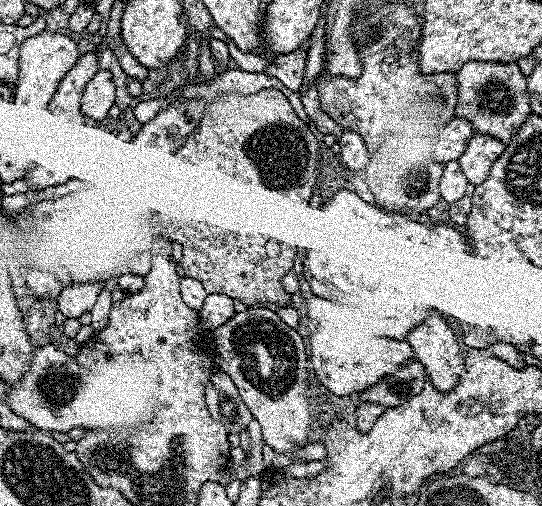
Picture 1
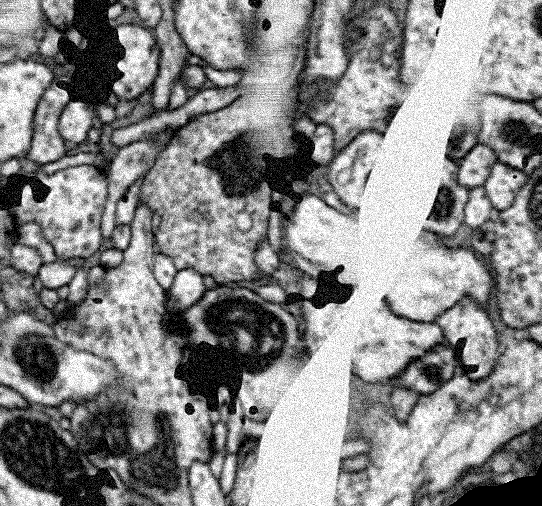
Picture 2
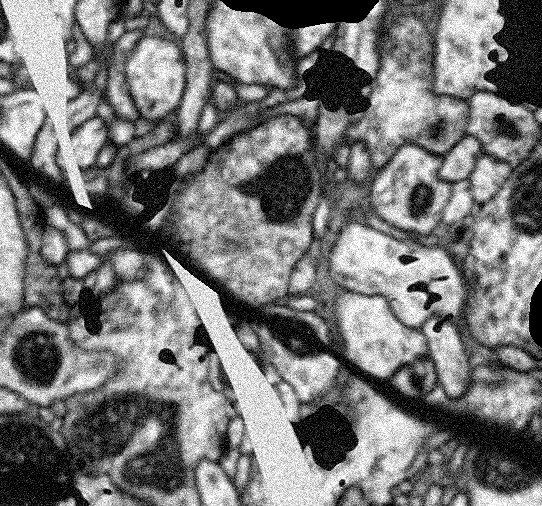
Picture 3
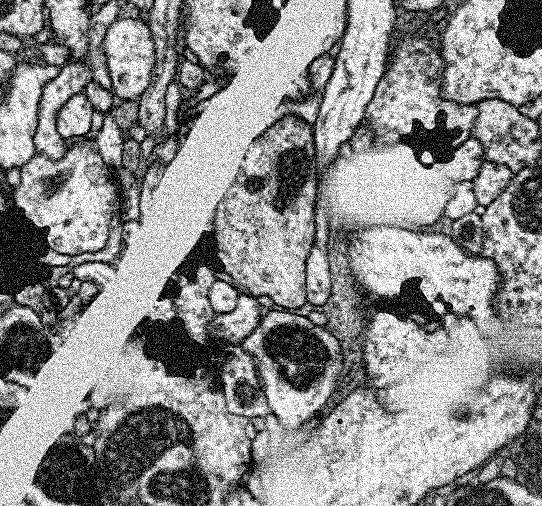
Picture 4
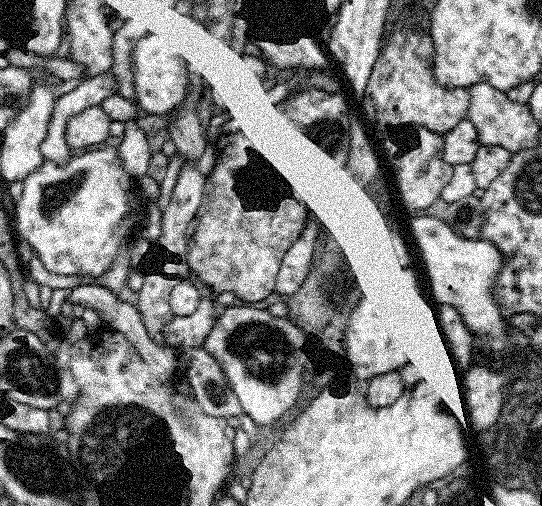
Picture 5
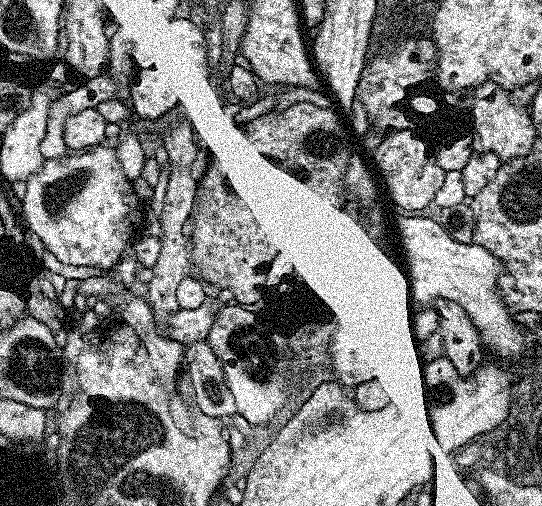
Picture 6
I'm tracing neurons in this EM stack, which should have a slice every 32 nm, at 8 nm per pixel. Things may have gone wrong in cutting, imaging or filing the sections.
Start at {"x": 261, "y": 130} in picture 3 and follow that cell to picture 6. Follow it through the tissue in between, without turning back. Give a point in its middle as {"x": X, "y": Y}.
{"x": 241, "y": 211}

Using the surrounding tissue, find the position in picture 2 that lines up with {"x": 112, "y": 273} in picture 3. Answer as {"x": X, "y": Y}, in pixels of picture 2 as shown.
{"x": 83, "y": 286}

